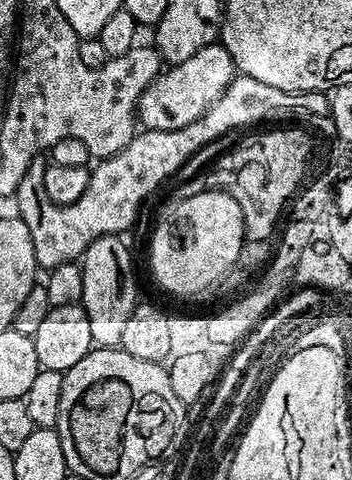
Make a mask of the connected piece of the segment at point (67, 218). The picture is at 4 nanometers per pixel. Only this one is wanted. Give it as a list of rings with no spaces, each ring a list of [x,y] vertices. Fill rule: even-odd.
[[[238,74],[231,80],[230,86],[196,120],[184,124],[184,128],[172,131],[171,135],[157,130],[142,130],[135,133],[134,139],[120,152],[110,158],[103,158],[98,167],[90,170],[88,188],[84,196],[67,206],[61,206],[47,200],[43,192],[43,172],[46,162],[43,157],[33,158],[26,169],[24,180],[20,180],[16,203],[17,217],[24,220],[32,237],[34,260],[43,271],[54,270],[60,264],[78,262],[87,248],[97,238],[125,235],[125,230],[138,218],[138,205],[161,184],[177,172],[197,150],[205,148],[209,142],[225,136],[229,130],[238,130],[241,126],[254,126],[257,122],[274,124],[277,118],[306,118],[309,114],[318,114],[327,109],[328,102],[321,93],[289,94],[280,88],[260,84],[252,76]]]

